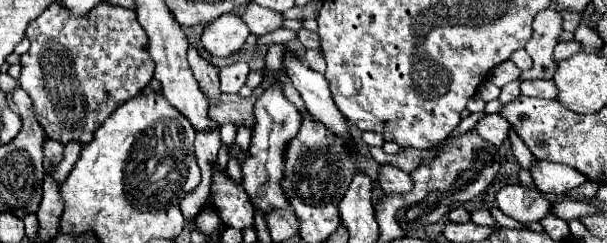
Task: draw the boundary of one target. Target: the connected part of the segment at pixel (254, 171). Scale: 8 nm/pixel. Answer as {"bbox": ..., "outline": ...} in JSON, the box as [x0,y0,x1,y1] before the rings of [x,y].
{"bbox":[243,80,301,212],"outline":[[[277,80],[275,86],[263,92],[263,96],[255,104],[255,128],[249,148],[249,158],[243,162],[243,188],[249,194],[251,202],[259,206],[263,212],[269,212],[271,208],[287,208],[289,200],[281,188],[281,176],[283,176],[283,152],[287,142],[297,134],[301,126],[301,114],[299,110],[285,98],[281,90],[281,82]]]}

